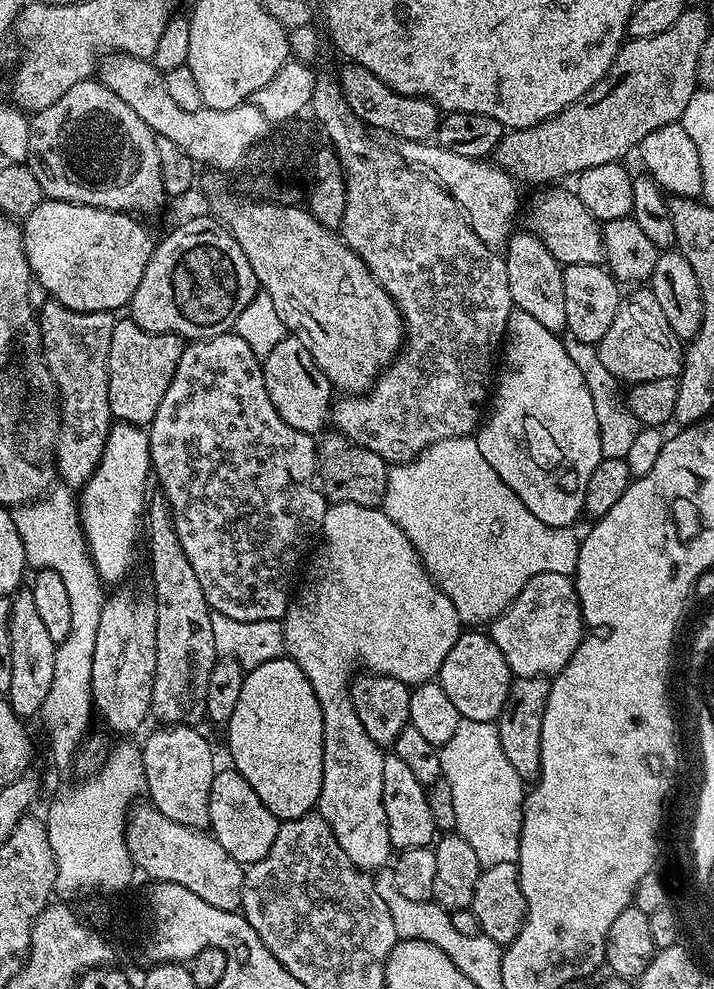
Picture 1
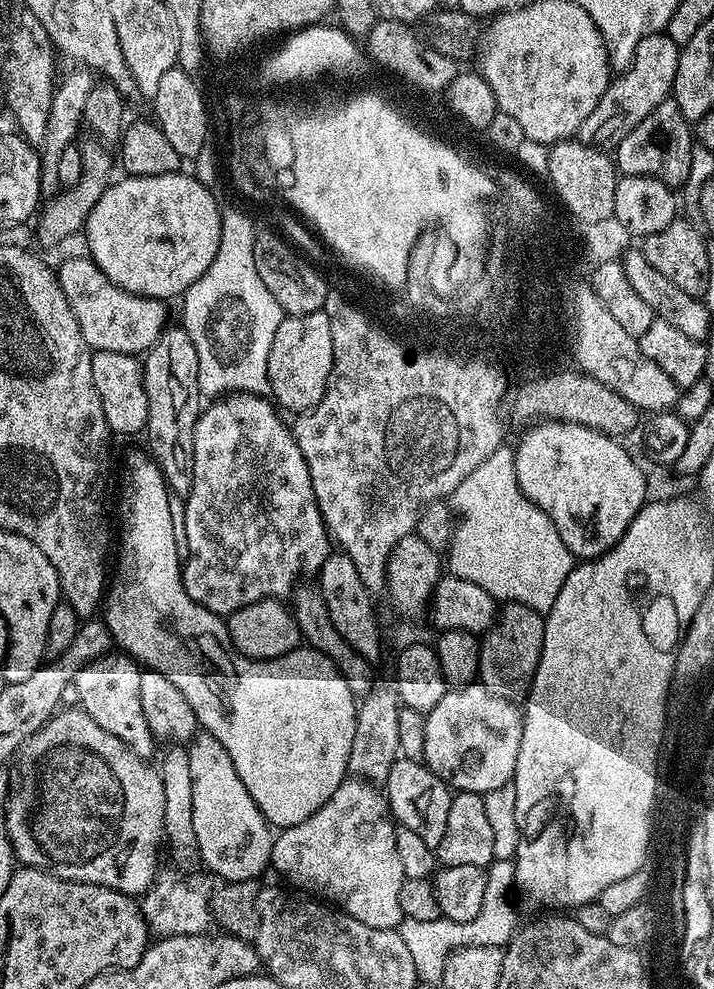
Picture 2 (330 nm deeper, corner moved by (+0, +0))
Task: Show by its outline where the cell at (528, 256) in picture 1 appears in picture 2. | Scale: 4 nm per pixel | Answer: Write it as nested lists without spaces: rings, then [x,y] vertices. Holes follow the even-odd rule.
[[[664,32],[642,38],[628,67],[617,75],[620,76],[617,80],[615,77],[609,83],[602,98],[598,98],[598,106],[594,106],[586,122],[582,122],[578,133],[580,143],[593,144],[604,150],[616,149],[622,138],[626,138],[626,134],[630,134],[630,130],[634,130],[634,126],[638,126],[638,122],[642,122],[642,118],[646,118],[646,114],[650,114],[658,102],[671,97],[674,74],[678,74],[680,50],[681,45],[673,42]]]

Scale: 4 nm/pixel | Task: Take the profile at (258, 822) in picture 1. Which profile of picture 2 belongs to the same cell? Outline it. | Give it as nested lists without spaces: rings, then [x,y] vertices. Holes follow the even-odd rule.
[[[197,731],[186,747],[193,775],[194,838],[200,851],[200,864],[208,867],[213,877],[221,876],[219,879],[224,882],[260,878],[264,871],[269,871],[272,862],[272,825],[262,810],[258,810],[246,786],[242,786],[242,778],[238,778],[226,746],[214,734]]]

